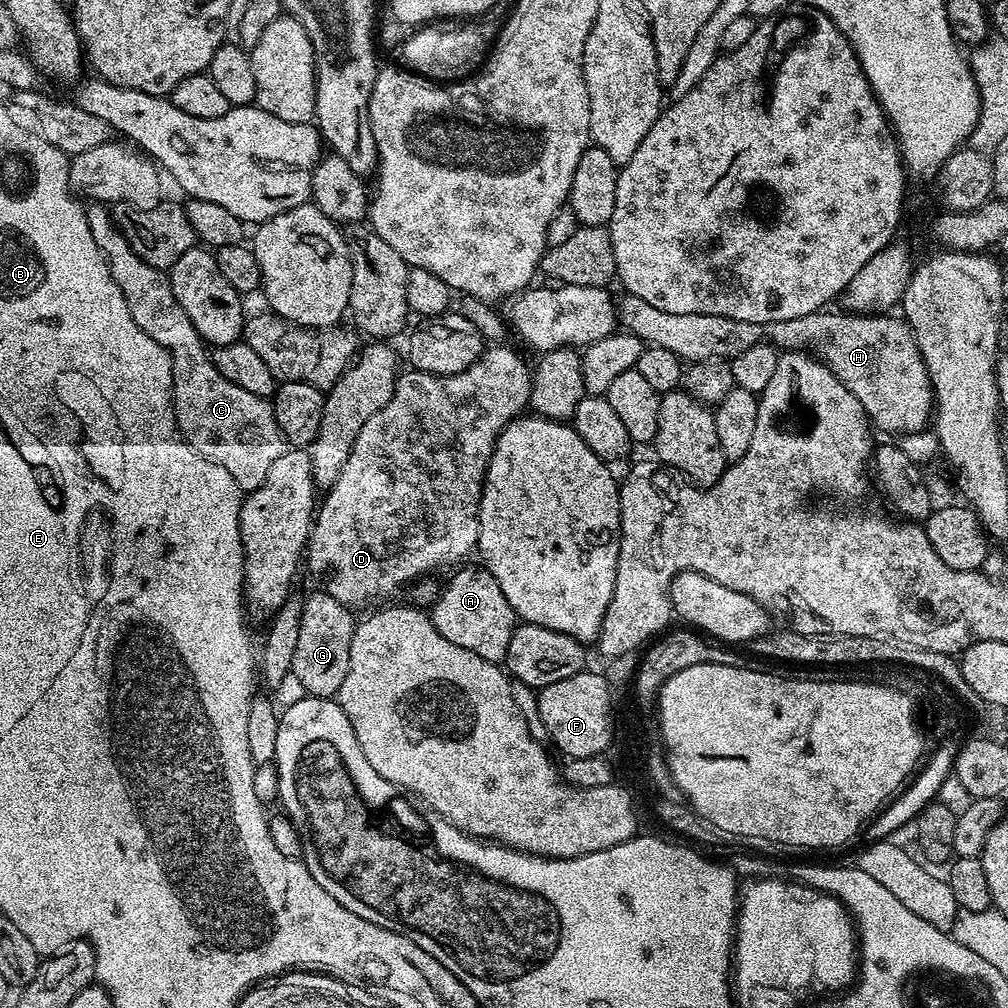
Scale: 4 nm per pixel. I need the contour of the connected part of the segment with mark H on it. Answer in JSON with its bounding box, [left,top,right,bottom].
[618,294,933,436]

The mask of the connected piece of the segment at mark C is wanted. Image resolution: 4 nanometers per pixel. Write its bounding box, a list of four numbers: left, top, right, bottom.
[84,202,286,493]

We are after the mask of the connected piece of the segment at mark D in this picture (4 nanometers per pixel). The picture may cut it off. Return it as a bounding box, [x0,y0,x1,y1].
[306,343,532,610]

